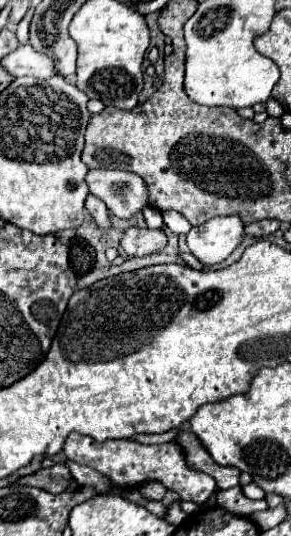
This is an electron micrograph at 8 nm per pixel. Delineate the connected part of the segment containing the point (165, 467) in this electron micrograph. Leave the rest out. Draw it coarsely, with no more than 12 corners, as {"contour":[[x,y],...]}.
{"contour":[[71,433],[64,454],[123,489],[161,481],[205,503],[215,481],[175,441],[97,443]]}

